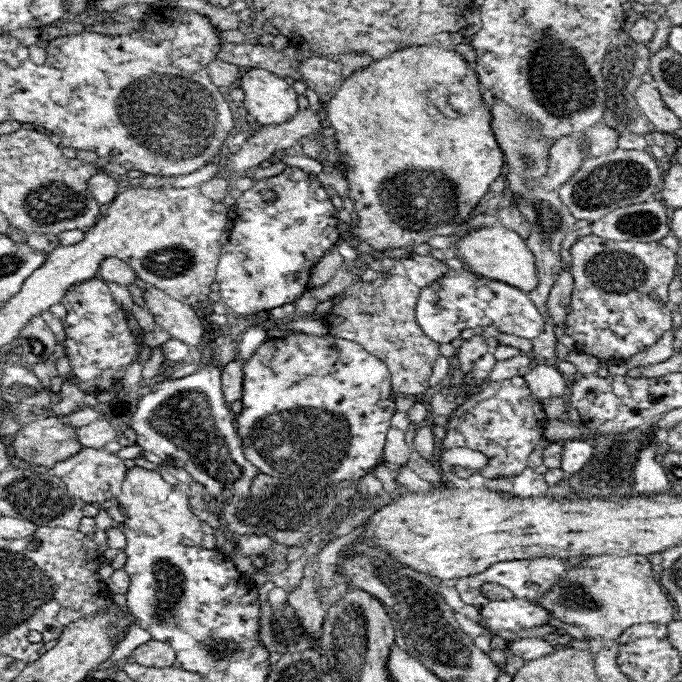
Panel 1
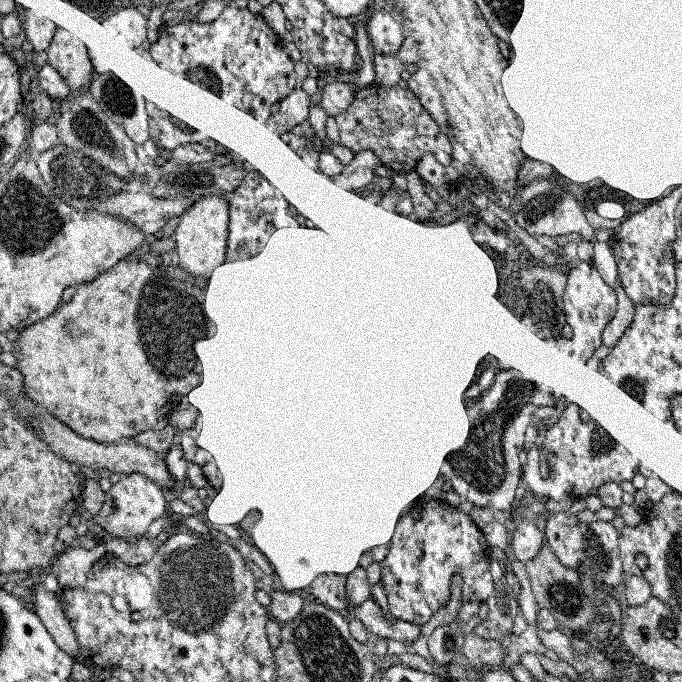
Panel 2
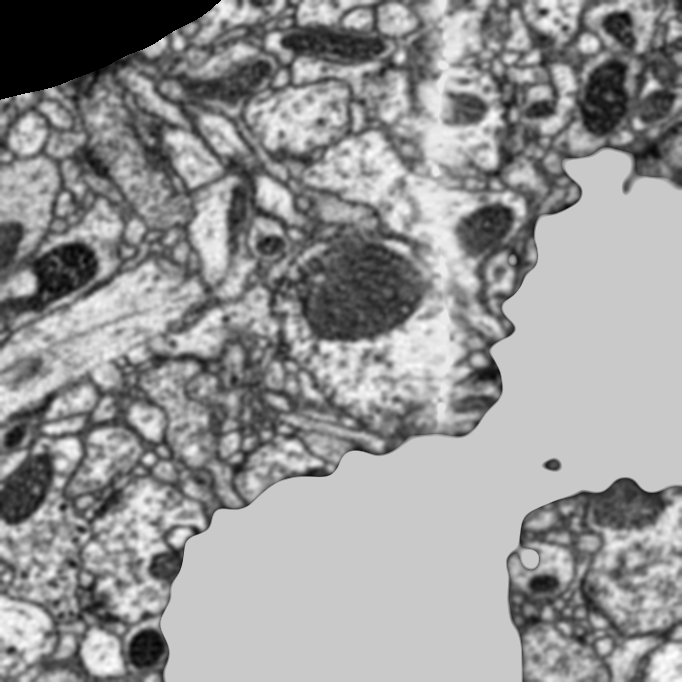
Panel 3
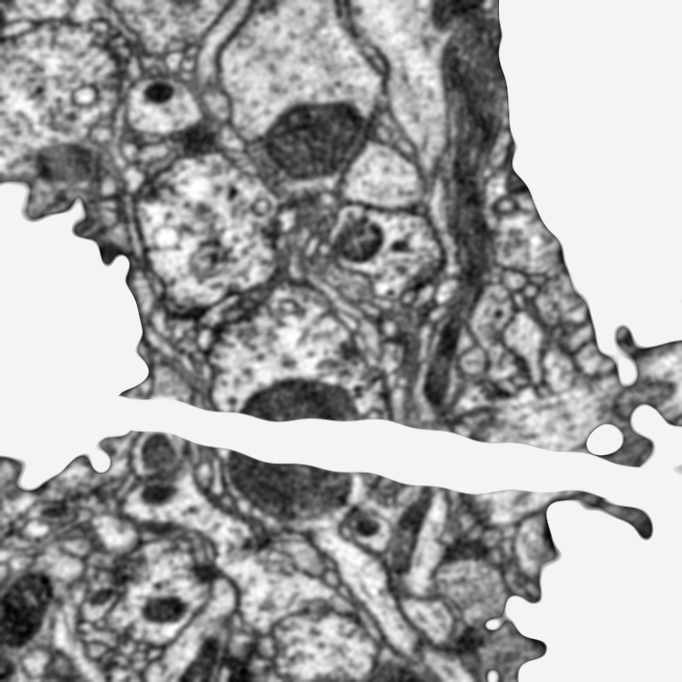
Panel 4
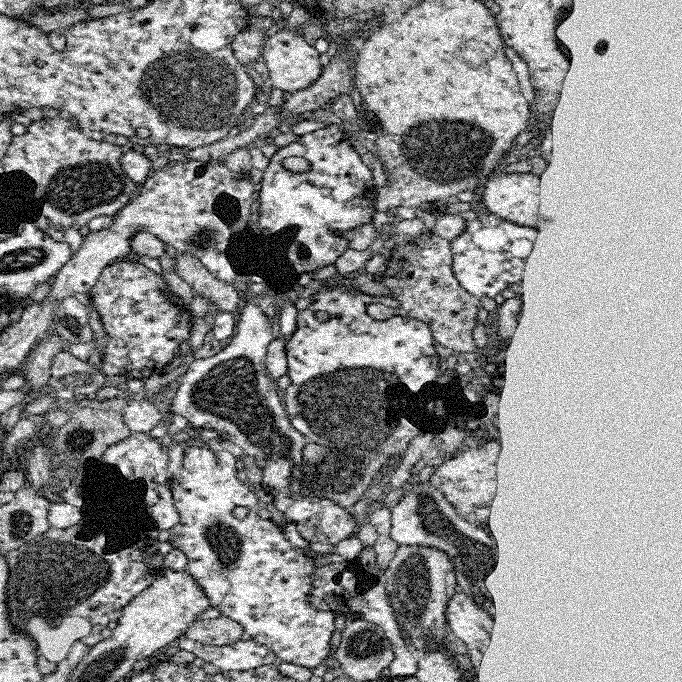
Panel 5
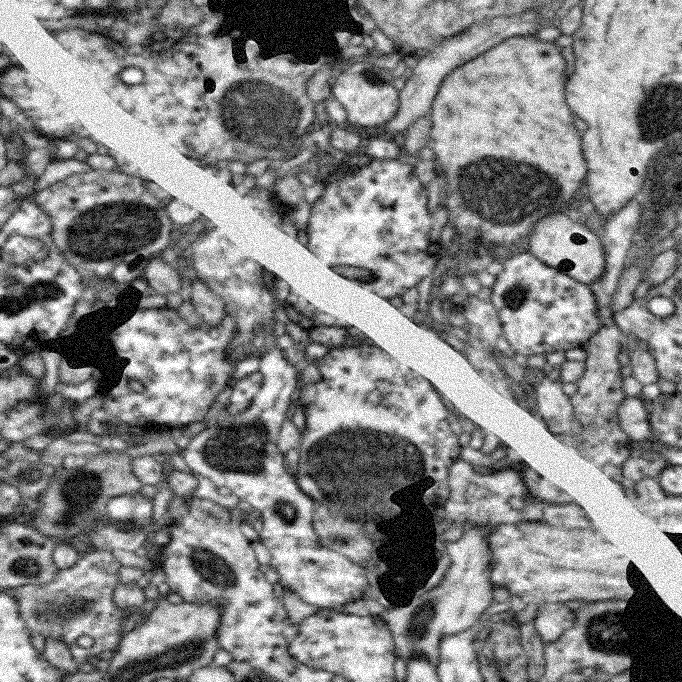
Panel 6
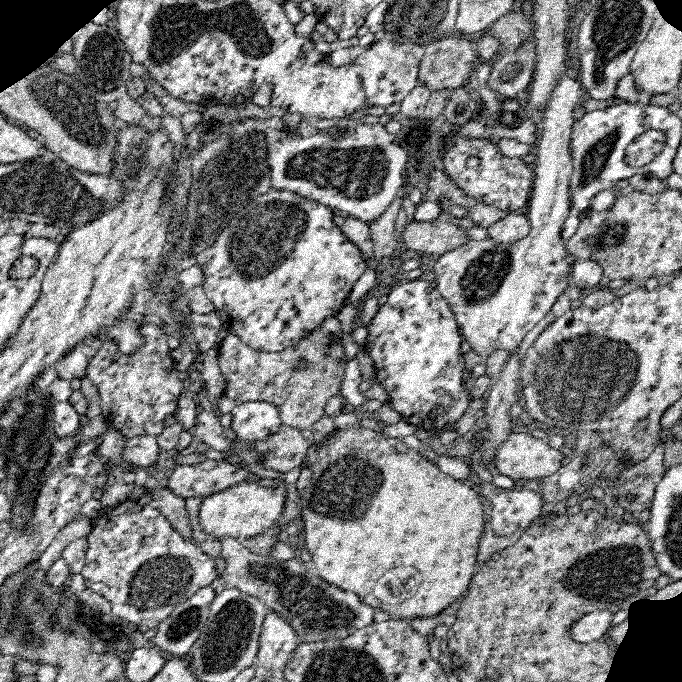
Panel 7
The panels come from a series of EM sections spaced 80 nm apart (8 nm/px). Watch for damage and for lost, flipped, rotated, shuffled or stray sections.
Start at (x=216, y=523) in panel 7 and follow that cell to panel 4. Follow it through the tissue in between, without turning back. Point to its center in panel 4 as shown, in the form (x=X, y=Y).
(x=377, y=175)

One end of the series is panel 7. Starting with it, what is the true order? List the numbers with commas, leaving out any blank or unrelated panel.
7, 1, 5, 2, 6, 3, 4

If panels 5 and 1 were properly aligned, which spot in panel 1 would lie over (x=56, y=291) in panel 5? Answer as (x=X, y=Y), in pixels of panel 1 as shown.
(x=16, y=305)

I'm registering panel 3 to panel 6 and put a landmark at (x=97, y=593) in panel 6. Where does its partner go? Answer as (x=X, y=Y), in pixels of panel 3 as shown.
(x=540, y=31)

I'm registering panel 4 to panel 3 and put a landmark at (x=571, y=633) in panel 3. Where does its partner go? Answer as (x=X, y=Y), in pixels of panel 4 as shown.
(x=136, y=40)

